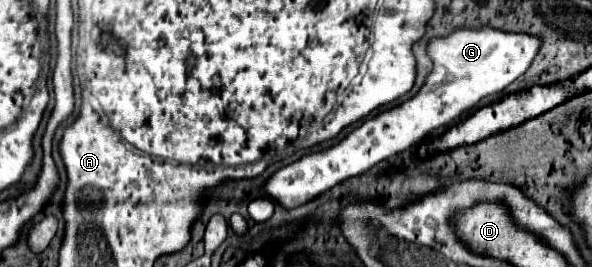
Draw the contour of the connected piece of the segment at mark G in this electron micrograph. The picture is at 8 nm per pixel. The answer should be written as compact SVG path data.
M454 27L454 33L450 31L448 35L442 35L442 39L430 39L428 45L426 45L426 53L432 59L434 69L428 73L424 85L420 87L420 91L414 97L406 99L404 103L400 103L392 109L386 109L386 111L378 113L376 117L364 119L362 125L354 127L336 145L330 145L322 151L306 153L302 159L278 169L264 183L262 189L272 199L276 199L280 205L284 205L286 209L294 209L298 205L304 205L306 201L310 201L310 199L318 197L320 193L332 189L336 183L342 183L348 177L356 177L356 175L368 171L370 167L374 167L376 163L380 163L382 159L388 159L390 155L408 149L412 143L424 139L426 133L432 131L434 127L442 127L442 125L450 123L454 117L458 117L462 111L472 109L482 97L492 95L496 91L502 91L506 85L510 85L512 81L516 81L520 75L526 73L526 69L532 65L534 57L538 55L542 43L544 41L538 35L514 33L514 31L494 31L494 27Z

